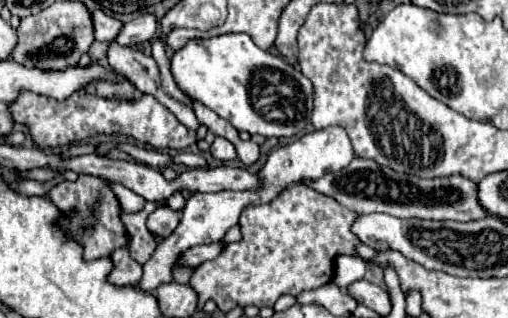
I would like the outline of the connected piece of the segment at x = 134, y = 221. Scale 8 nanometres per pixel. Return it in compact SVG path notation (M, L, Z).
M147 203L145 209L141 209L141 211L135 213L135 215L129 215L129 213L123 213L123 211L121 211L123 223L125 223L125 227L127 227L129 235L131 235L131 243L129 243L131 257L133 257L137 263L141 263L141 265L153 255L153 251L155 251L155 247L157 247L155 237L151 235L151 231L149 231L147 225L145 225L147 215L149 215L151 211L155 211L155 207L159 207L159 205L157 205L157 203Z

